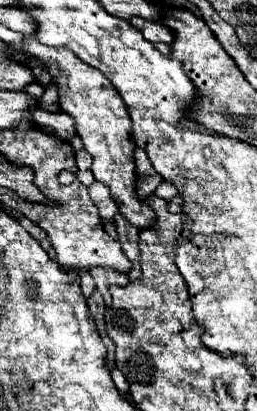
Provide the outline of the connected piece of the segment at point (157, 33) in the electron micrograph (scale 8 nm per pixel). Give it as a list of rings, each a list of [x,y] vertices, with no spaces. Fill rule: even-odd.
[[[132,17],[132,19],[128,19],[128,23],[132,27],[136,27],[144,35],[144,39],[150,43],[168,43],[168,45],[172,43],[172,31],[166,25],[160,25],[158,21],[156,23],[154,21],[140,21],[138,17]]]

